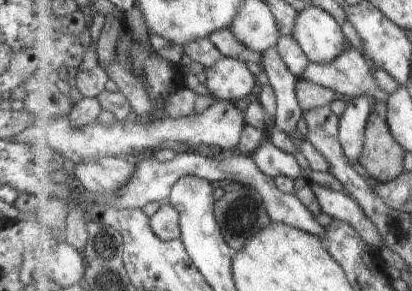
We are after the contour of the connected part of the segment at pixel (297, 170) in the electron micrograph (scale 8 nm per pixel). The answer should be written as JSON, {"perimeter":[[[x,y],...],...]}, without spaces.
{"perimeter":[[[271,138],[260,147],[260,150],[253,157],[258,166],[274,178],[282,175],[298,178],[304,172],[298,158],[293,153],[277,149]]]}

